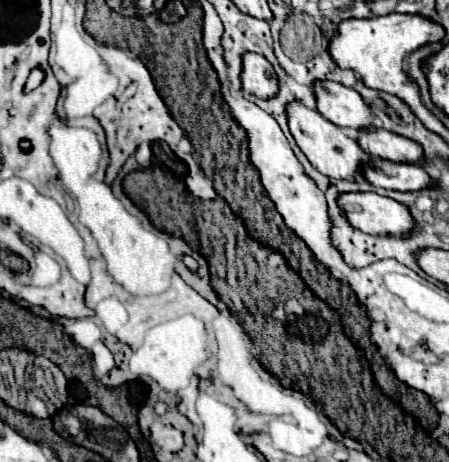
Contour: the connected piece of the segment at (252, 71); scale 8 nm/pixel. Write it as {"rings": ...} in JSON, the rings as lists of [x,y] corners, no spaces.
{"rings":[[[245,53],[241,83],[243,83],[243,91],[259,99],[273,99],[279,93],[273,65],[257,53]]]}

